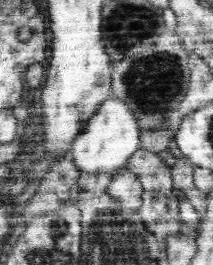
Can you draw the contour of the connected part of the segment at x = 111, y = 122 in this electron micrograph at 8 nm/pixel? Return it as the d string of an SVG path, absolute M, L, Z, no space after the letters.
M113 95L107 97L91 120L87 120L83 130L74 138L71 159L81 173L109 173L115 168L123 168L131 155L139 148L140 130L130 106Z

